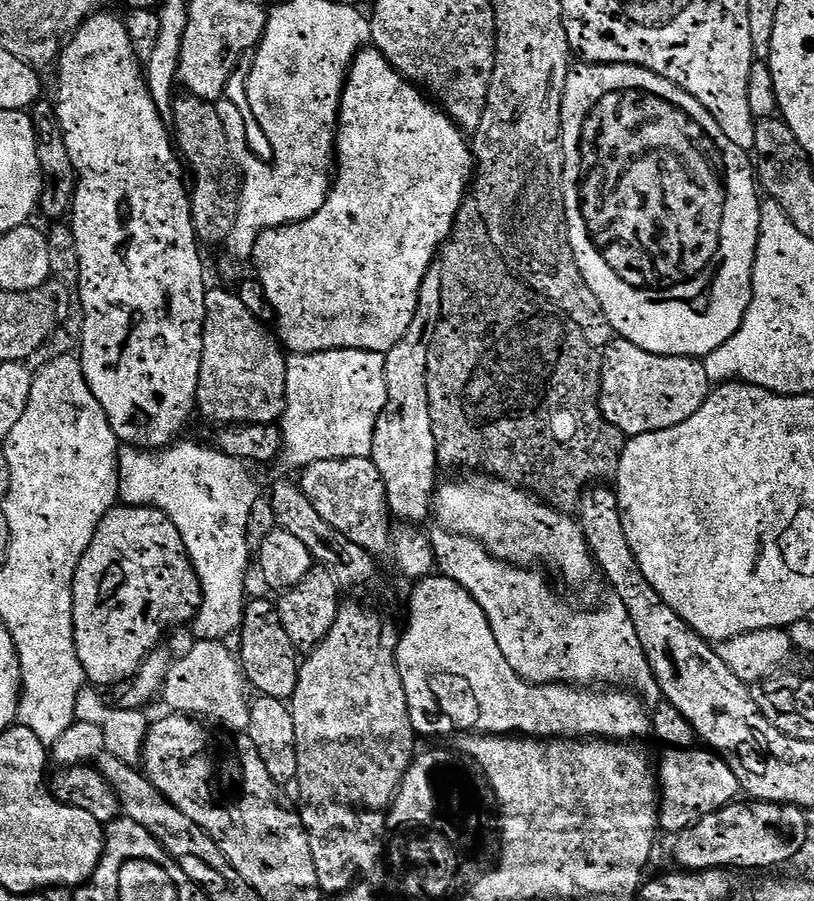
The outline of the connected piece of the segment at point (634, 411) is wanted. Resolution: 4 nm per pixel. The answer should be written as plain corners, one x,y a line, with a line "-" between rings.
611,340
607,348
603,349
604,365
600,375
600,409
604,417
609,420
625,437
641,436
658,430
670,430
670,426
678,426
686,422
706,402
710,391
710,381
704,361
691,356
663,356
650,354
642,350
642,346
634,346
634,342

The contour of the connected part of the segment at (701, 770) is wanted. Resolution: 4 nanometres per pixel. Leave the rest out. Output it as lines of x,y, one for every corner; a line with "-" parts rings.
693,746
683,750
665,751
665,756
658,760
658,824
671,834
678,834
683,828
702,819
706,814
716,812
741,795
742,789
738,778
734,778
734,770
726,766
726,762
715,752
704,746

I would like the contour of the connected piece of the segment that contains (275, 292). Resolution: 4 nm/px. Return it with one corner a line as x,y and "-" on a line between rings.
368,46
360,51
352,60
352,67
348,70
348,78
344,82
344,93
340,99
340,119
334,149
334,183
332,191
328,194
328,200
322,206
322,210
318,210
318,214
310,218
297,224
271,228
268,232
262,233
254,246
250,257
251,263
256,263
254,276
262,282
262,290
266,290
266,298
272,307
274,321
276,320
275,331
278,333
281,345
289,353
309,356
315,352
333,352
339,348
353,348
387,354
394,346
398,346
398,342
402,342
414,318
422,278
437,259
440,245
448,239
452,222
460,213
460,205
465,203
464,191
467,188
469,191
470,177
474,172
474,157
465,139
459,136
457,129
449,123
441,111
435,107
430,108
415,91
417,92
417,89
400,73
392,69
387,58
375,46

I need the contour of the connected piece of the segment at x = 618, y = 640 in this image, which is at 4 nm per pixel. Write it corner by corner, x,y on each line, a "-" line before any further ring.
439,526
433,529
430,539
439,575
462,586
471,594
474,602
478,602
482,614
486,616
486,622
490,624
494,642
498,642
498,650
502,650
502,658
510,662
510,666
522,679
537,684
575,682
580,686
588,686
593,683
591,680
612,682
615,681
612,680
615,676
624,676
627,672
648,672
648,659
642,650
642,642
638,642
634,622
630,622
630,614
626,614
626,606
622,606
620,600
609,599
609,604
604,604
593,612
575,612
548,589
548,584
539,576
539,571
503,564
469,536
459,536

